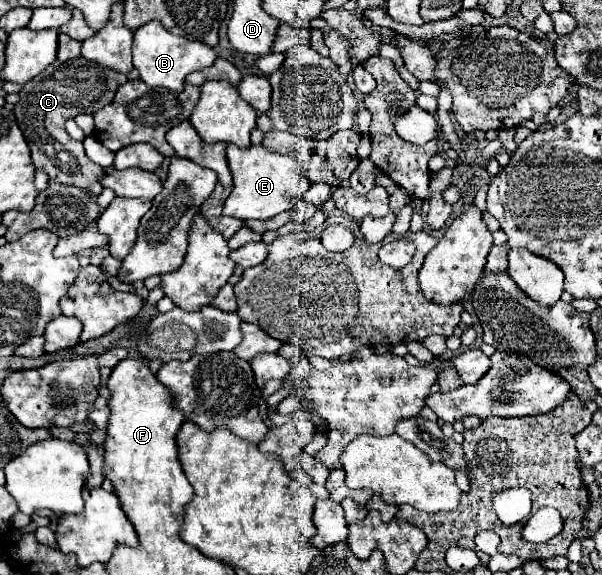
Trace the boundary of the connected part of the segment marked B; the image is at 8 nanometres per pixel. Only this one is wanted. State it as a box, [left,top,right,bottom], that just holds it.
[132,21,216,91]

